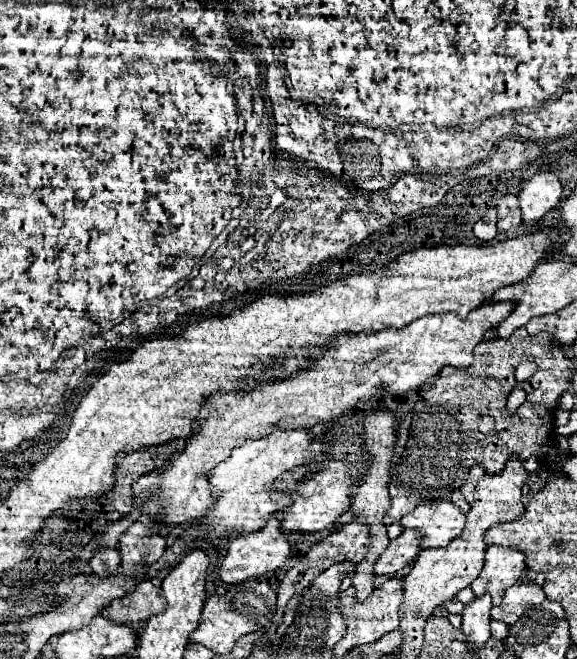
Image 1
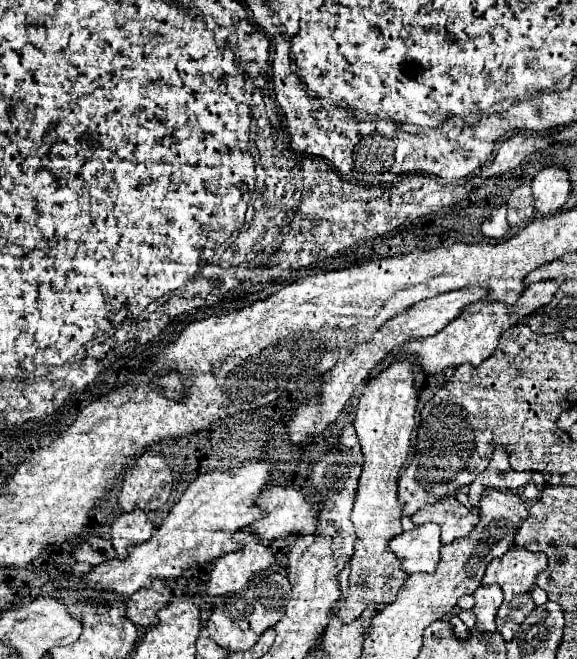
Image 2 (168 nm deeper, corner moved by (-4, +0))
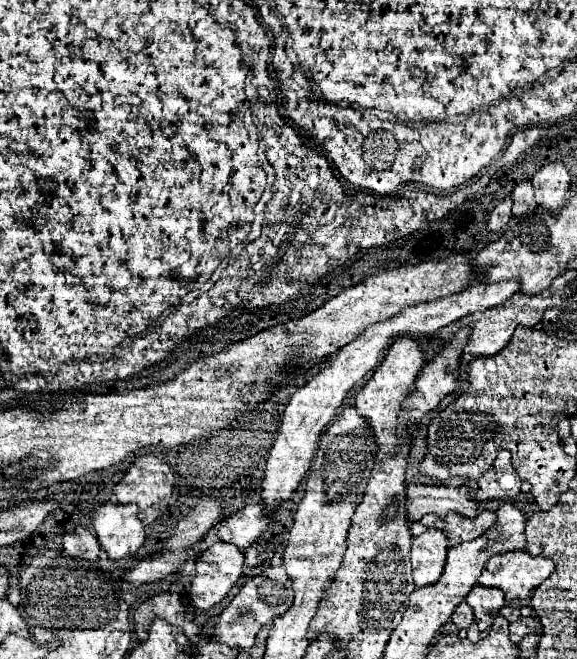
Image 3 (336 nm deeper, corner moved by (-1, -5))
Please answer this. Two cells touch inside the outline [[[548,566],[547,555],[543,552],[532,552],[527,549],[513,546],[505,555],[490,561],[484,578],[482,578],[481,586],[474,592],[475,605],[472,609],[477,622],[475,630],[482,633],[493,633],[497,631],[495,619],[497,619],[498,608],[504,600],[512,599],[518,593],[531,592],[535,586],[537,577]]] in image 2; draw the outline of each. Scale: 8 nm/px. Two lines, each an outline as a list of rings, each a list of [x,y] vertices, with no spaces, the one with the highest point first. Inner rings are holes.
[[[513,546],[505,555],[490,561],[481,585],[500,587],[505,600],[518,593],[531,592],[537,577],[548,566],[547,555]]]
[[[492,584],[490,586],[481,585],[474,592],[475,605],[472,609],[477,622],[475,630],[482,633],[493,633],[497,631],[495,619],[497,619],[498,608],[504,602],[504,594],[500,587]]]

